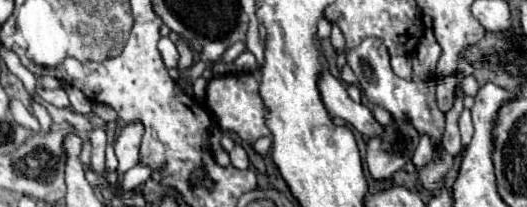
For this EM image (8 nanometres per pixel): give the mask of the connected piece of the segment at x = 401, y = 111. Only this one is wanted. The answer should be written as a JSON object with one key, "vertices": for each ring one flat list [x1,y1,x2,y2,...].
{"vertices":[[427,30,417,45,417,49,413,52,414,73,412,77,404,79,398,77,392,67,390,67,390,55,384,49,382,43,378,43,378,39,364,39,360,47,346,51,348,63,364,91,364,95,368,97,368,101,372,101,374,105,384,107,396,121,410,121,416,131,420,135,428,135,432,145,438,147,442,133,444,133,444,113,436,107,436,97,434,97,434,87,436,87,436,61,440,55,440,47,434,39,432,30]]}

